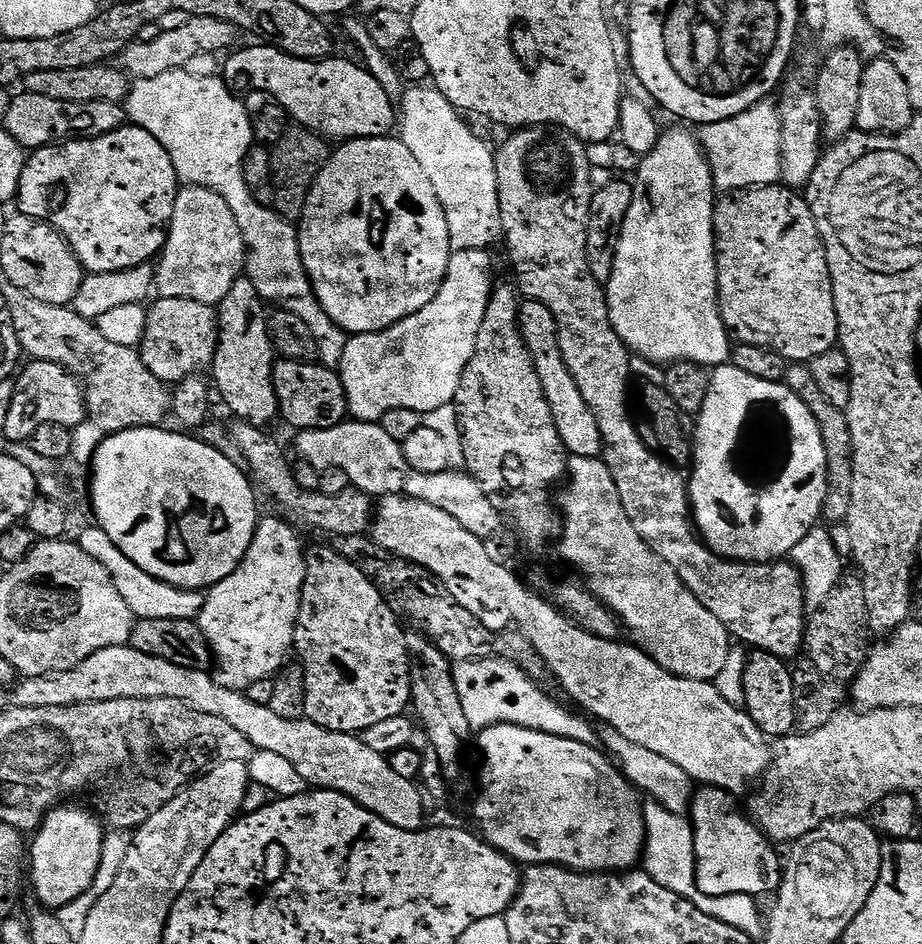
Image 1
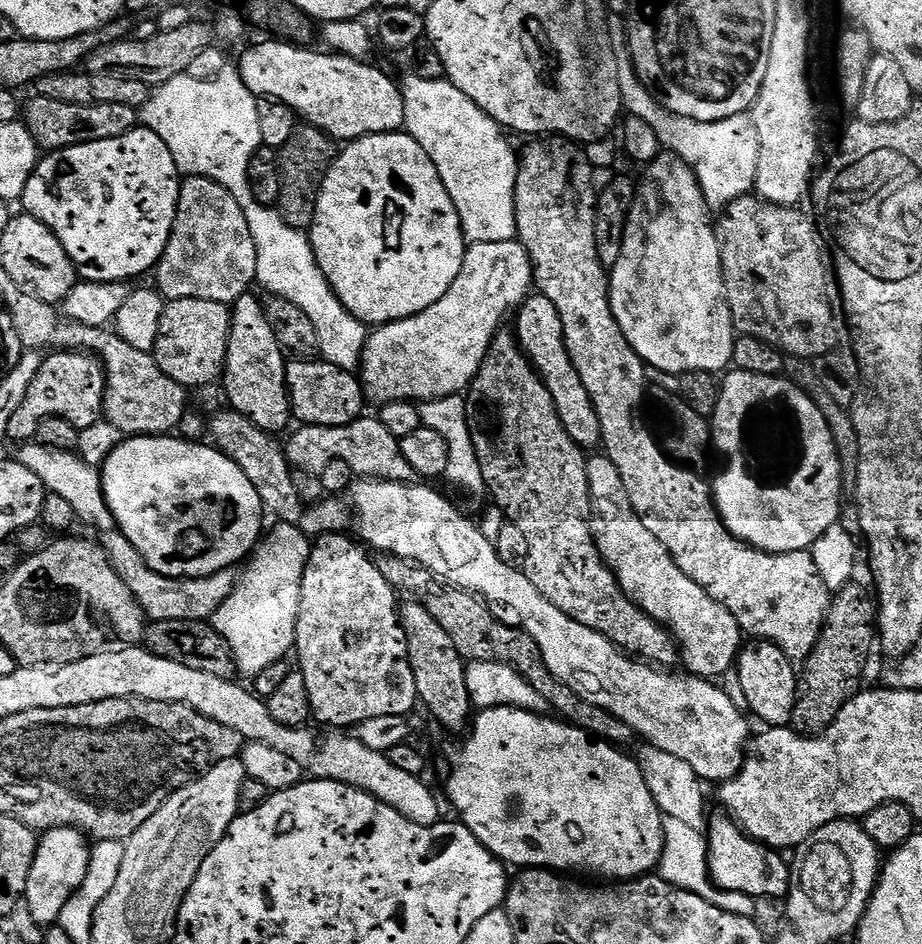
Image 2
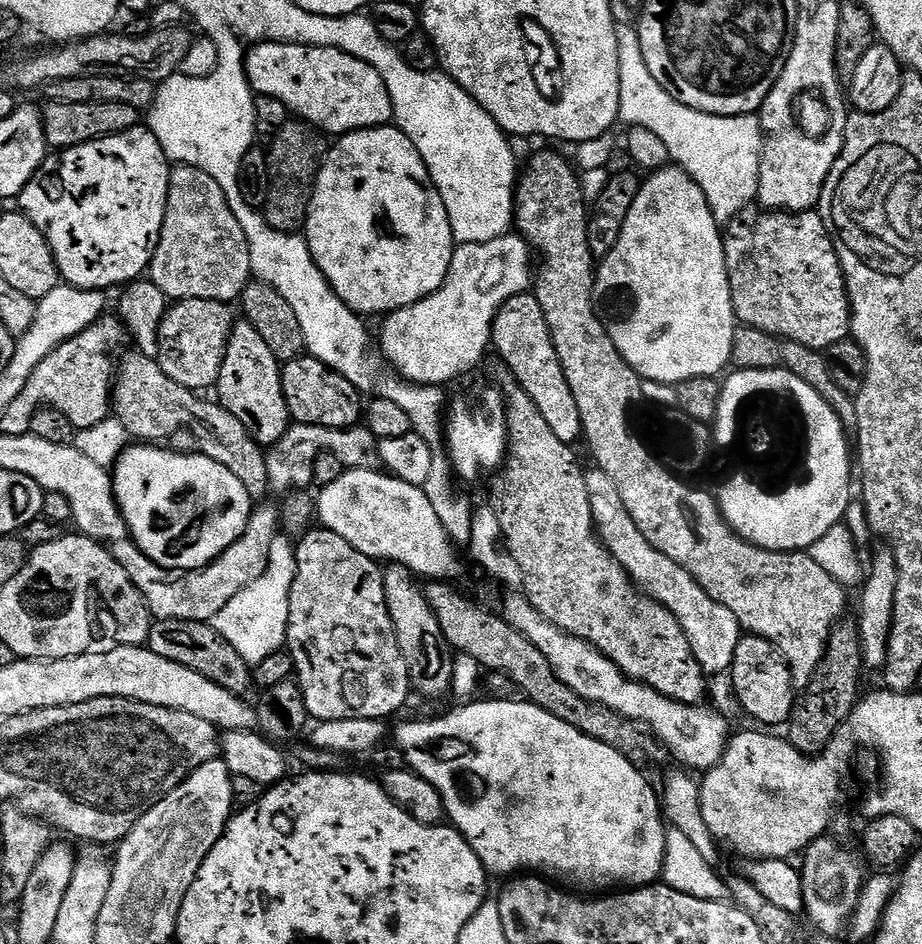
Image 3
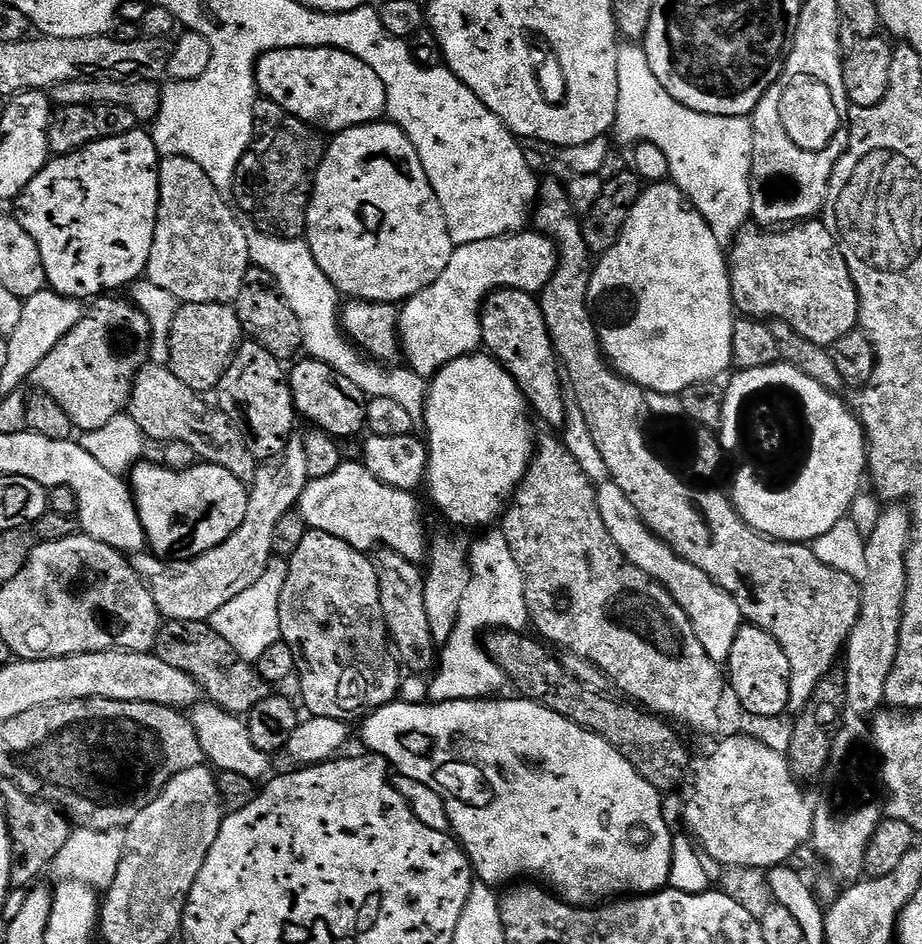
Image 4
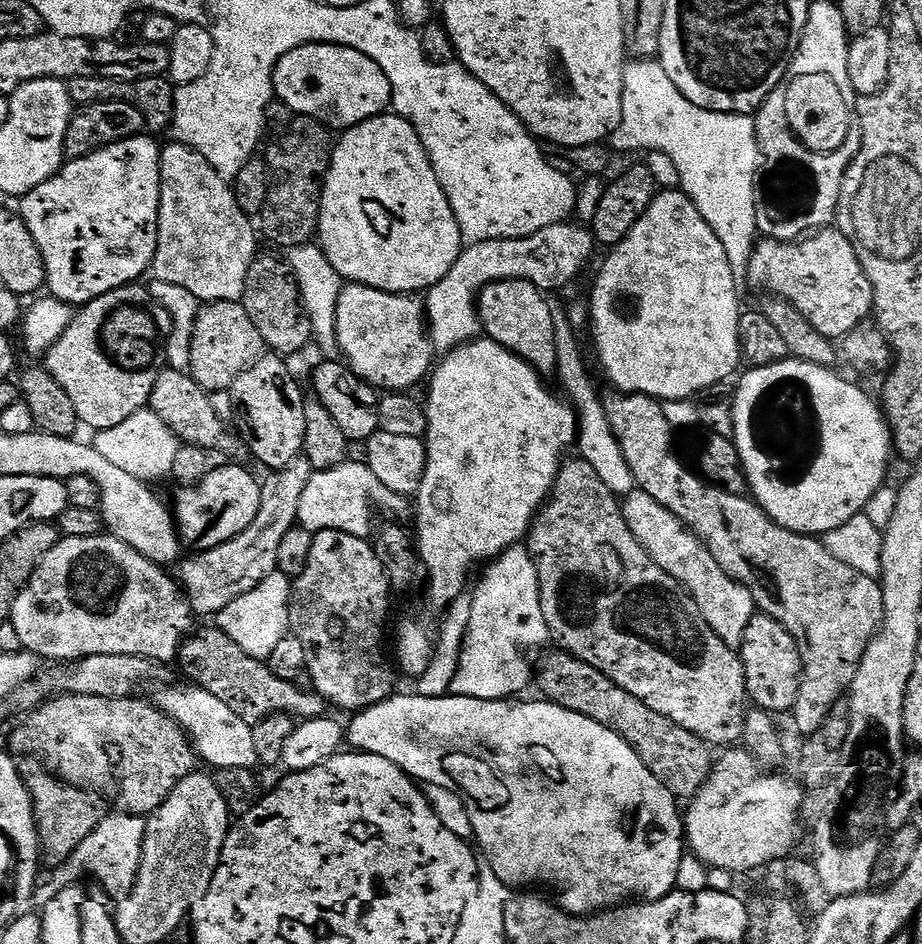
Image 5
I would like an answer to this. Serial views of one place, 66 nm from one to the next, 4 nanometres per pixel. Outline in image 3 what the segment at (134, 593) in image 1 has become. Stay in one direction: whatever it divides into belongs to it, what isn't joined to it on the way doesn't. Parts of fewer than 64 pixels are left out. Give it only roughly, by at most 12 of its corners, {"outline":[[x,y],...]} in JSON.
{"outline":[[277,509],[198,570],[112,542],[156,620],[210,622],[266,570]]}

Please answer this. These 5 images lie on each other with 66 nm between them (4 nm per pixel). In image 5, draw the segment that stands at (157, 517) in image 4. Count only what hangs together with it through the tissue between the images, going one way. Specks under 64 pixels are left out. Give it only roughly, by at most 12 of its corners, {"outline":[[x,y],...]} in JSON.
{"outline":[[213,467],[181,487],[181,541],[202,553],[242,534],[261,481]]}

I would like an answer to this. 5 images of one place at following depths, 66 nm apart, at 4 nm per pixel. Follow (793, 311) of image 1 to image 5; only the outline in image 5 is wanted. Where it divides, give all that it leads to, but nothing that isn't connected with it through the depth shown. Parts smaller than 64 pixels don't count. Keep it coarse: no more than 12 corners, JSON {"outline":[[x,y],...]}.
{"outline":[[836,226],[761,239],[746,280],[839,341],[874,312]]}

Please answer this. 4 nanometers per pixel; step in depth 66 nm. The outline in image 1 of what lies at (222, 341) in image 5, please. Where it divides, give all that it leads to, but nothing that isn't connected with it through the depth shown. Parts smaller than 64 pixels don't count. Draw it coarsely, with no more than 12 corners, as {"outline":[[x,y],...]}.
{"outline":[[157,299],[138,351],[175,386],[207,369],[220,337],[213,305]]}

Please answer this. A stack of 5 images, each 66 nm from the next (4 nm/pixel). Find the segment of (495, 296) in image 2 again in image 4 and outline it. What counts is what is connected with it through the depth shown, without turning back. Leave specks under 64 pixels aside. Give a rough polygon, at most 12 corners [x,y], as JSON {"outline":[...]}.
{"outline":[[539,230],[453,247],[403,301],[407,363],[431,378],[473,355],[500,288],[543,293],[561,259]]}

